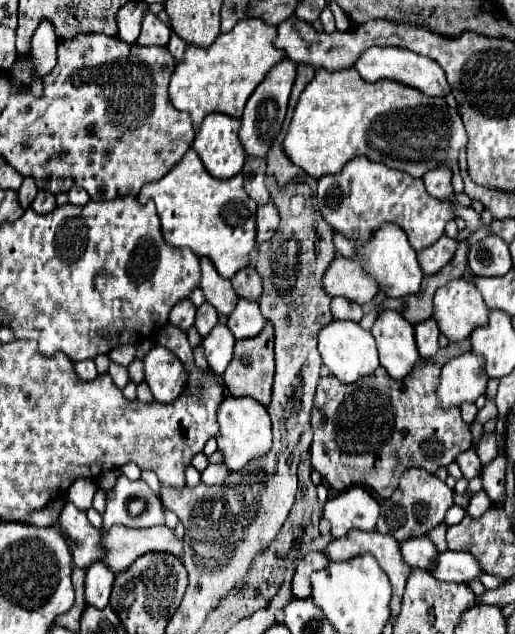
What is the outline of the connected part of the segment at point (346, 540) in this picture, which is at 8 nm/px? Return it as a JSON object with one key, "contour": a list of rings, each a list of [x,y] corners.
{"contour":[[[351,531],[341,539],[333,539],[325,553],[331,561],[349,561],[359,557],[359,553],[373,555],[393,585],[391,612],[399,613],[405,581],[411,569],[405,565],[405,561],[401,561],[401,545],[395,537],[381,535],[377,531]]]}

